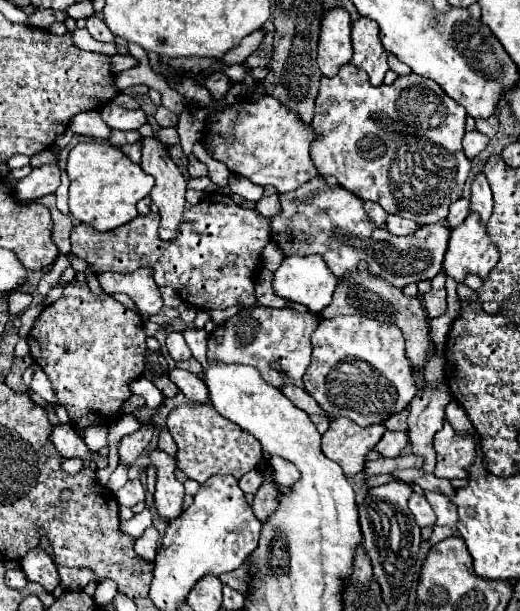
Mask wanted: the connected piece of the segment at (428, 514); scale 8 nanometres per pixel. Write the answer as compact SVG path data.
M412 494L410 502L408 502L408 508L414 514L414 518L416 518L420 528L436 524L436 514L434 514L432 506L428 504L428 500L422 494Z

